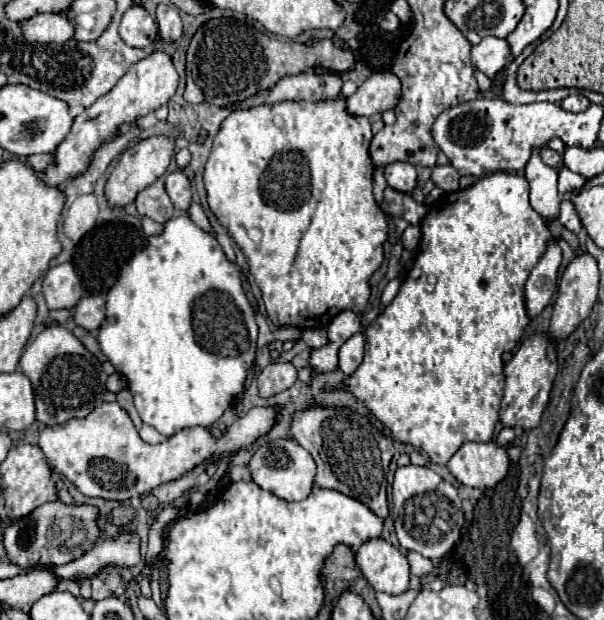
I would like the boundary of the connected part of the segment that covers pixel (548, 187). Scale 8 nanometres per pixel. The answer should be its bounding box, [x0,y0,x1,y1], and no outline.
[525,149,559,225]

